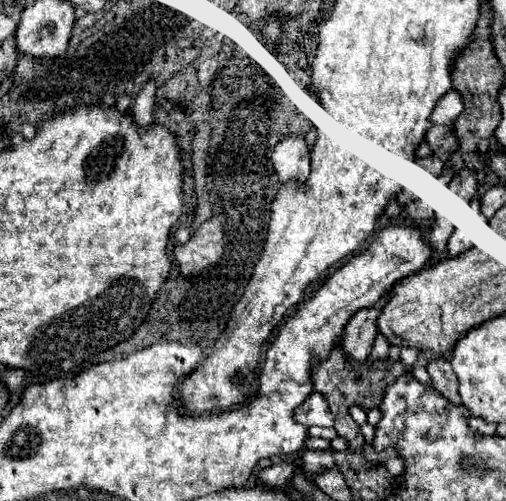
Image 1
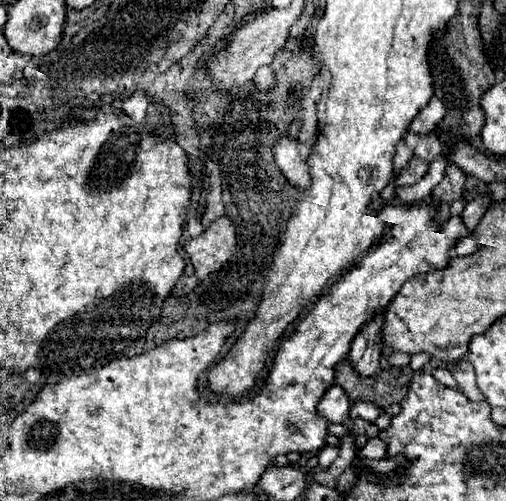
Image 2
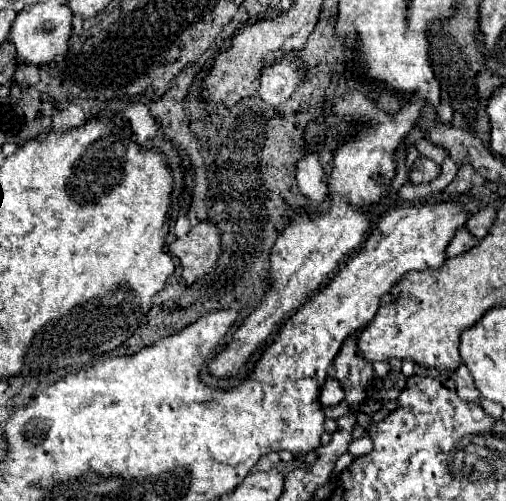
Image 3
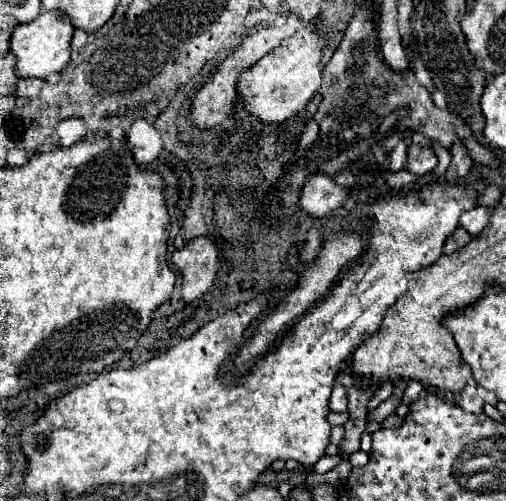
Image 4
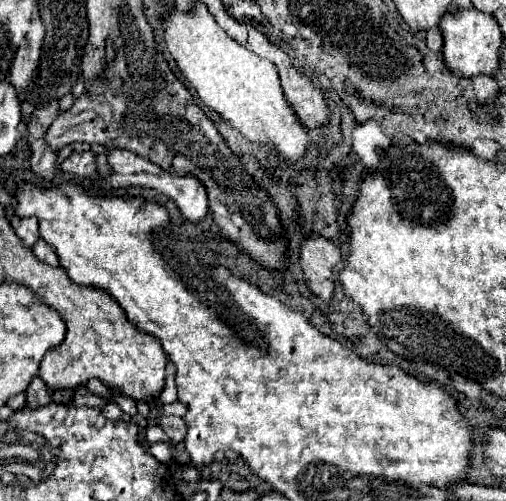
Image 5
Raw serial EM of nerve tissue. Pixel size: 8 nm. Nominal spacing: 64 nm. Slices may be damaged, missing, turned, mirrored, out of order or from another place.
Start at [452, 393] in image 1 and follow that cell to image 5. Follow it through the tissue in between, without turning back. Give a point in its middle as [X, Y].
[36, 395]

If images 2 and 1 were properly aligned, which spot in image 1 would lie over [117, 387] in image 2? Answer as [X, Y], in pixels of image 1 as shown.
[102, 393]

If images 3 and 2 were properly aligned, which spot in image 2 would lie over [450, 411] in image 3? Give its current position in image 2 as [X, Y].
[460, 414]

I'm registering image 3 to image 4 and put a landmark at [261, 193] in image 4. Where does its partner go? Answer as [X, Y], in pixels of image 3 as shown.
[257, 185]

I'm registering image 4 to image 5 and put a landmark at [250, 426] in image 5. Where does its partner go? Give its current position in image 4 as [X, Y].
[259, 434]

